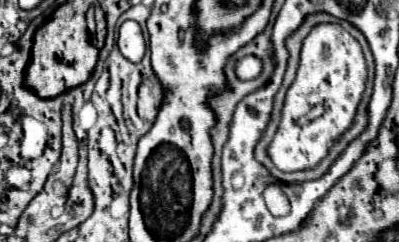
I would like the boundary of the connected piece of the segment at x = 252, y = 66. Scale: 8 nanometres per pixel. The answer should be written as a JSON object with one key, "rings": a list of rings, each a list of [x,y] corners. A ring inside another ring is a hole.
{"rings":[[[244,57],[242,59],[242,65],[234,65],[234,73],[236,73],[236,77],[238,79],[254,79],[254,77],[258,77],[260,75],[260,71],[262,71],[262,63],[260,63],[260,59],[256,59],[256,57]]]}

